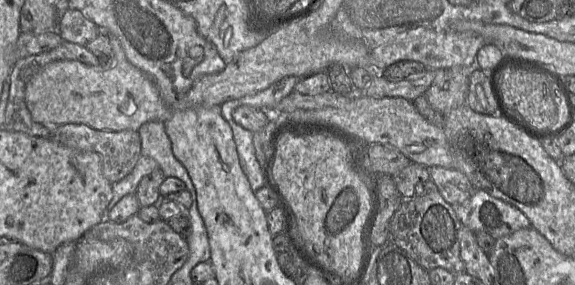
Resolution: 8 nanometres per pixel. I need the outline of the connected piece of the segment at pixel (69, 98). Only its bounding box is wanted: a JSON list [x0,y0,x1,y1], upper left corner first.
[25,36,173,132]

